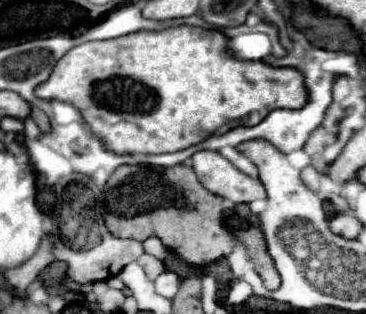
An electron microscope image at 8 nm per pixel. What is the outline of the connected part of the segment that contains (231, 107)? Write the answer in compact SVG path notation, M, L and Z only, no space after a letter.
M187 25L81 43L55 63L49 79L35 87L35 95L77 107L91 133L117 155L181 151L209 135L227 133L235 125L257 125L271 109L299 109L307 99L303 97L303 75L297 69L271 69L261 61L239 61L227 51L227 37L219 29Z

